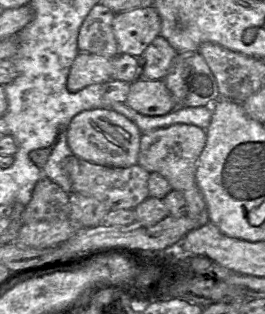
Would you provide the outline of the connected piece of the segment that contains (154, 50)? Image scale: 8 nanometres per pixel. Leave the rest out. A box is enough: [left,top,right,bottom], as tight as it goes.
[140,36,178,80]

